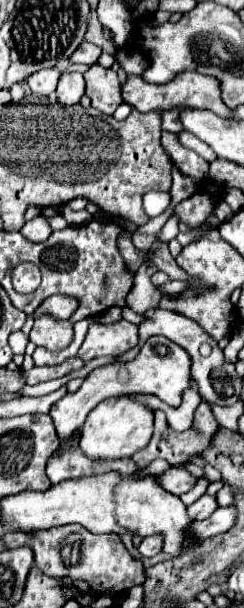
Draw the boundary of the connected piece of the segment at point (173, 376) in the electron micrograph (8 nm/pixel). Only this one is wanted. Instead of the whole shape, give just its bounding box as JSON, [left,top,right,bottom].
[50,336,190,442]

